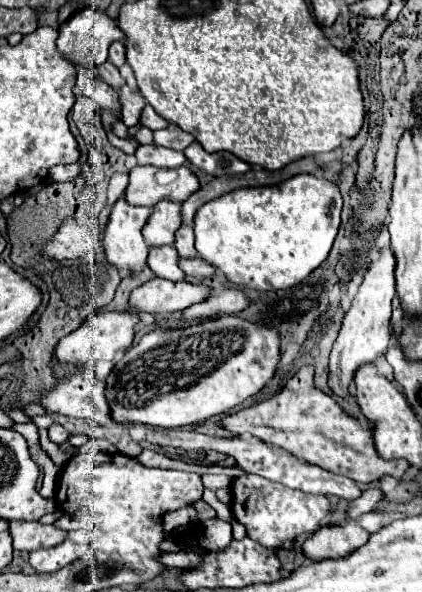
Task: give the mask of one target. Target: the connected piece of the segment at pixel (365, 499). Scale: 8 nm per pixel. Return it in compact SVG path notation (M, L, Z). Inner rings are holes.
M379 487L367 489L355 503L349 505L349 517L351 517L351 519L357 519L359 515L369 513L369 511L381 501L381 497L383 497L383 491L381 491Z

